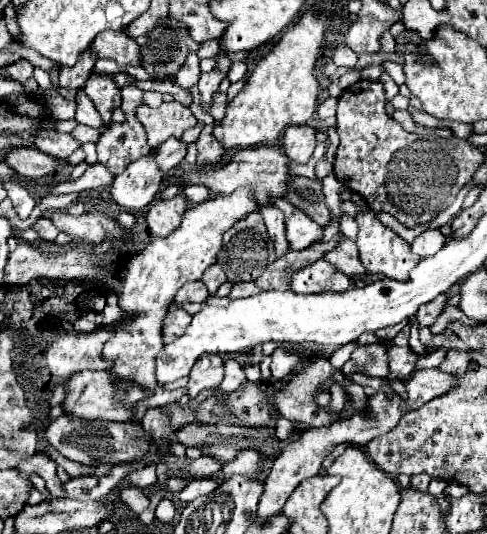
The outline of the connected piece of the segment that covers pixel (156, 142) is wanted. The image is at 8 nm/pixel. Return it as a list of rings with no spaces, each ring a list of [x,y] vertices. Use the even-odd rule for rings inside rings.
[[[164,102],[160,108],[152,110],[146,104],[138,106],[138,120],[144,124],[148,132],[150,148],[160,146],[168,138],[180,138],[184,130],[196,124],[190,108],[184,108],[180,102]]]

